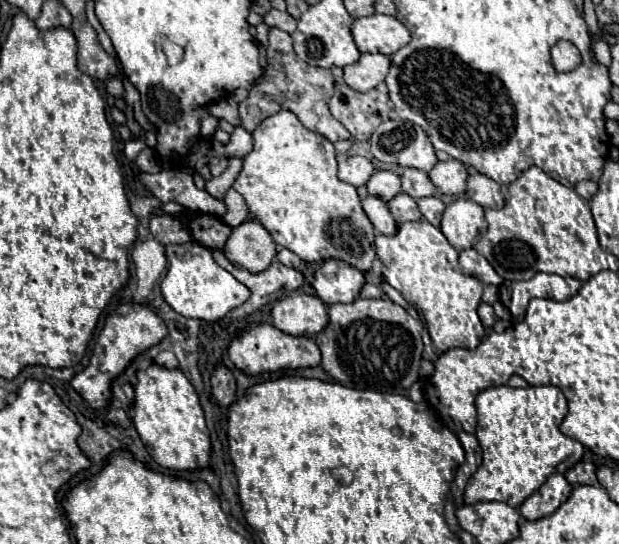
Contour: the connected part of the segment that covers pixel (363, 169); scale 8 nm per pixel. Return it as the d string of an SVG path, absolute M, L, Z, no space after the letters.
M349 157L345 163L339 165L339 179L355 187L365 185L373 173L375 167L367 157Z

